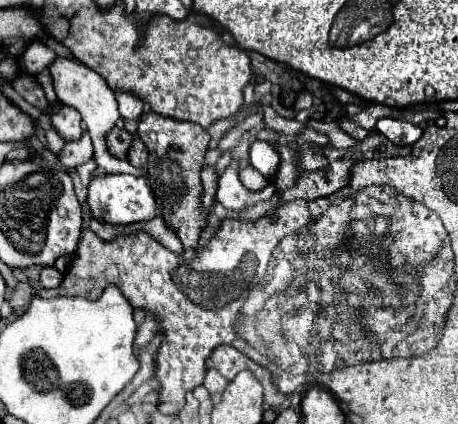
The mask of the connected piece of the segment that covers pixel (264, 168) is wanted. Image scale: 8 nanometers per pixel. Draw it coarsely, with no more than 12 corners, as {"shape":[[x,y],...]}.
{"shape":[[268,142],[250,146],[250,164],[272,180],[280,154]]}

